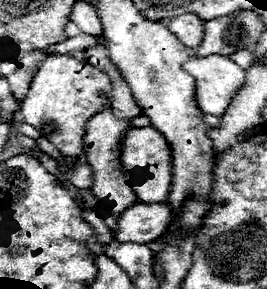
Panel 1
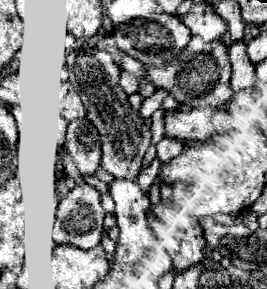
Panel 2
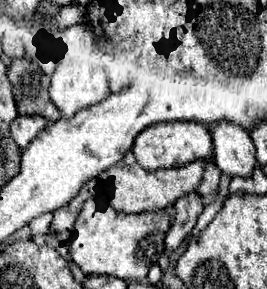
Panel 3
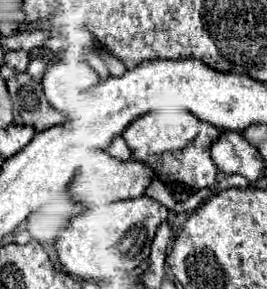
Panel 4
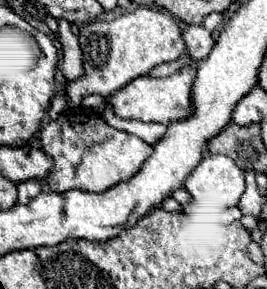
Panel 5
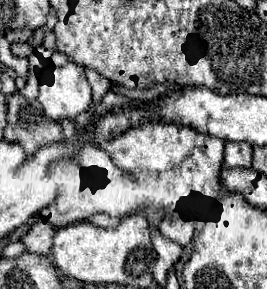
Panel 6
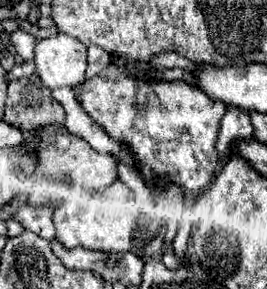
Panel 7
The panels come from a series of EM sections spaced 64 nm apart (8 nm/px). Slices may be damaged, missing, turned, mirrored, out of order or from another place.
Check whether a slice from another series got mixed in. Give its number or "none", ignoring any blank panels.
2

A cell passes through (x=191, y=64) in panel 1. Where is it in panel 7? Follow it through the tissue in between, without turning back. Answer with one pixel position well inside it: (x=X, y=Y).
(x=60, y=62)

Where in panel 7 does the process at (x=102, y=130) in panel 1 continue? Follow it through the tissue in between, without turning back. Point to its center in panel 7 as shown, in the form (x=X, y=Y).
(x=67, y=164)

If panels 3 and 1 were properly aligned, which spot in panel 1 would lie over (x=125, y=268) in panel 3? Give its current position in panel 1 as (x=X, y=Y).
(x=35, y=102)

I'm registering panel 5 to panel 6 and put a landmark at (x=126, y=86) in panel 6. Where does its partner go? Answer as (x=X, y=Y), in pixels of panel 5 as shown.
(x=162, y=212)

